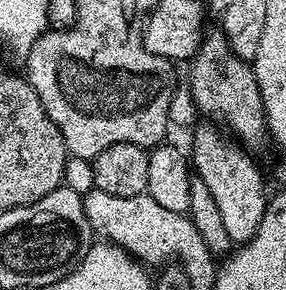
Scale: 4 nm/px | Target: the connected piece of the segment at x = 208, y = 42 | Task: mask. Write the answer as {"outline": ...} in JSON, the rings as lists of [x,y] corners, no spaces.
{"outline":[[[208,31],[204,35],[203,42],[196,50],[189,67],[191,67],[191,100],[207,115],[204,117],[220,125],[228,124],[235,131],[234,139],[248,149],[255,150],[258,144],[268,143],[267,115],[263,109],[255,69],[248,61],[233,54],[222,31]]]}

